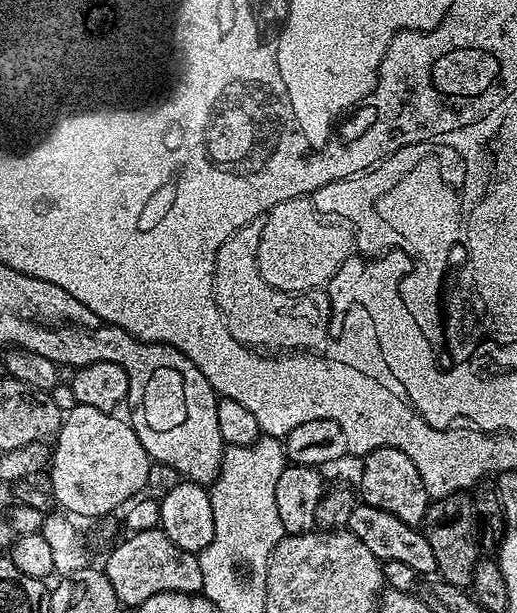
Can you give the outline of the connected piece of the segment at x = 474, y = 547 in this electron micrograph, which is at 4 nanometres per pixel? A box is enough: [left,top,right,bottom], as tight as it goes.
[422,491,482,589]

